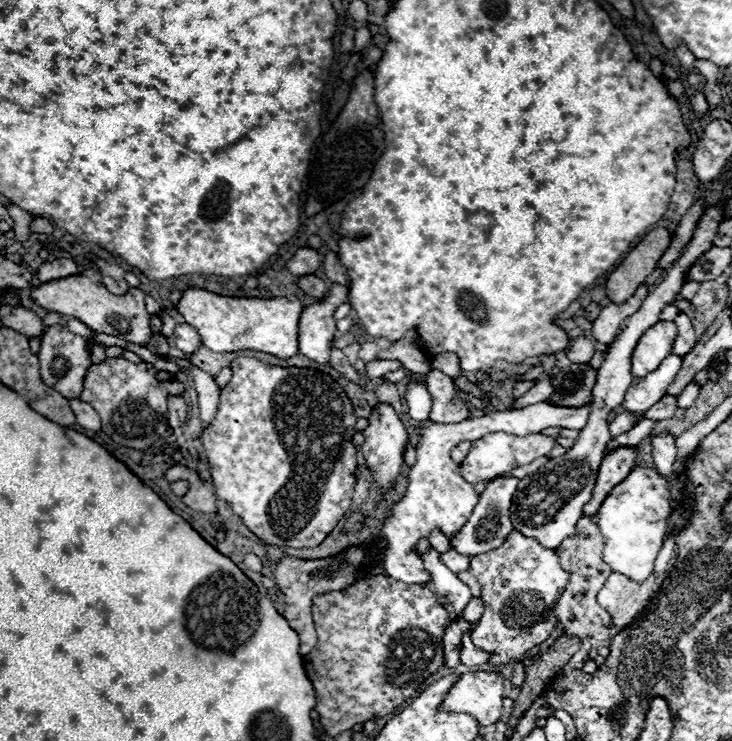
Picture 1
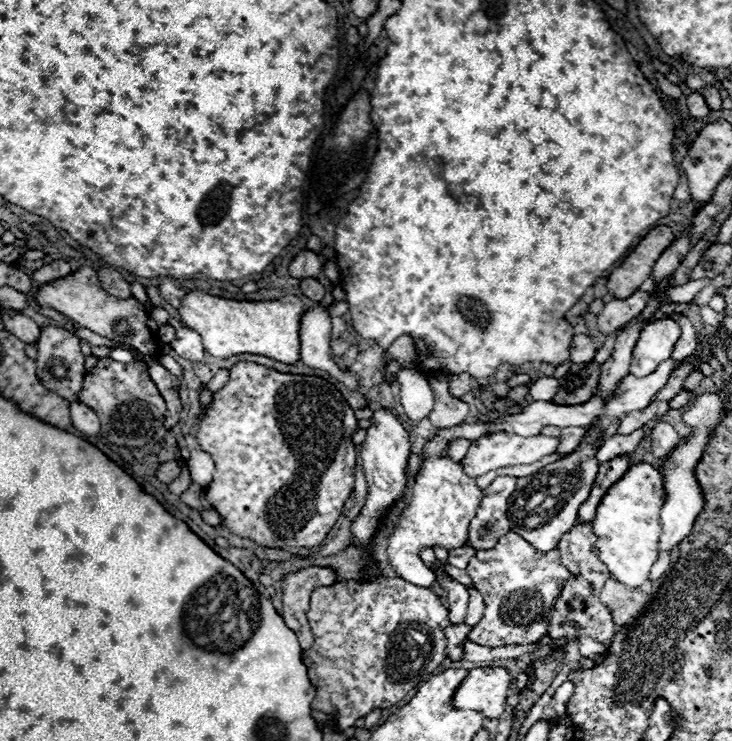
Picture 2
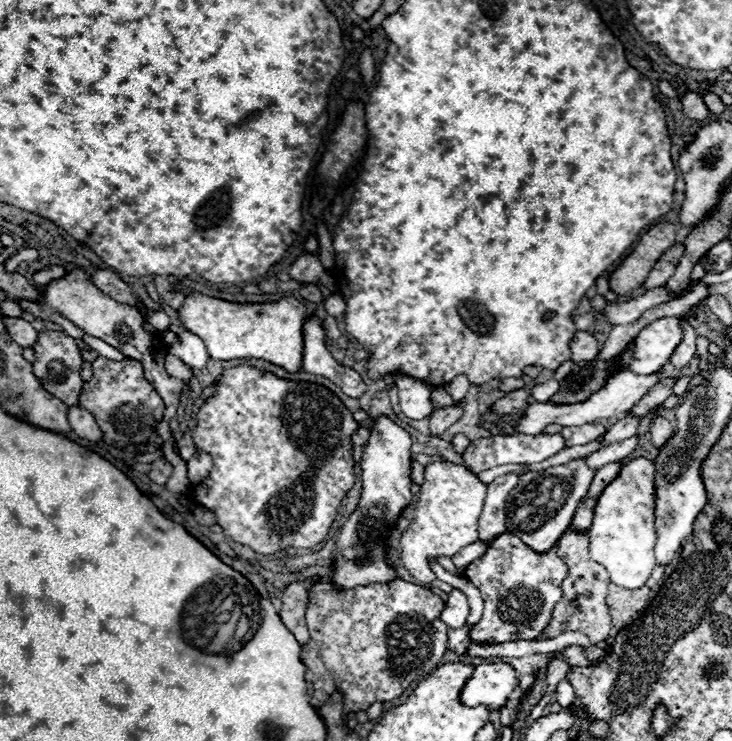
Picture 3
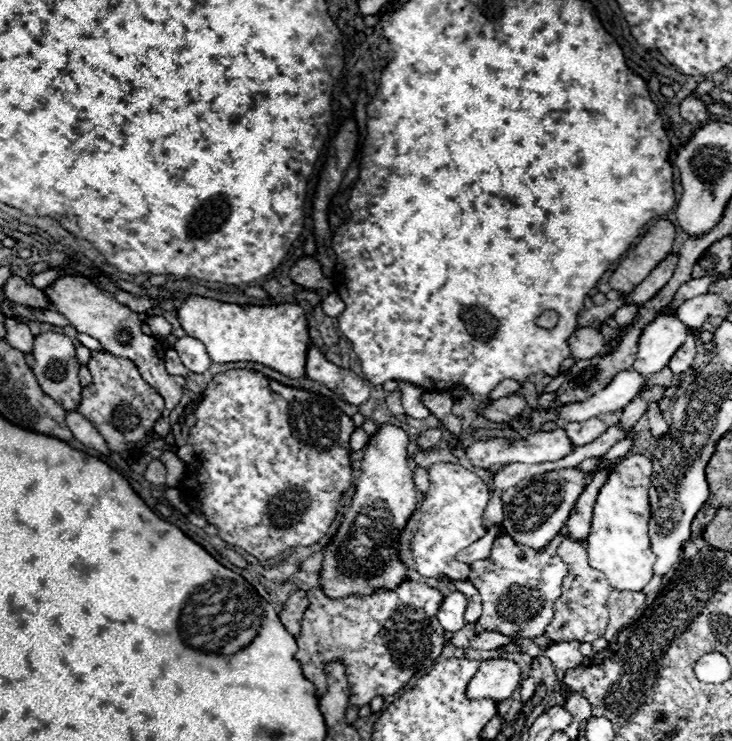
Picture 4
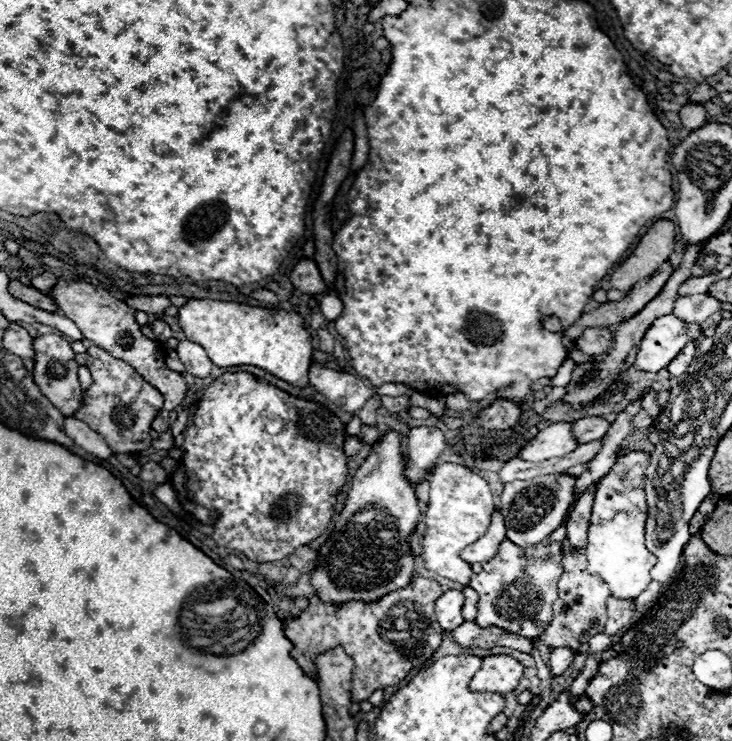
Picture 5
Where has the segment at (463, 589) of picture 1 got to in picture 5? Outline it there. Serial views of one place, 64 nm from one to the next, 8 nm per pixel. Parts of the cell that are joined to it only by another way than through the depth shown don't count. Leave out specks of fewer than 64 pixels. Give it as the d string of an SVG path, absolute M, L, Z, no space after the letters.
M444 592L440 596L440 600L436 602L436 620L444 630L453 631L464 622L462 604L462 592Z

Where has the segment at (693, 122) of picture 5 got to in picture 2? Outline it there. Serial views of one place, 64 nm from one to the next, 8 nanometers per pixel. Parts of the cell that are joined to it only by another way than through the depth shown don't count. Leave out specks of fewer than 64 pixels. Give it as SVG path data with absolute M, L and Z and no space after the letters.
M692 92L692 94L686 98L686 102L688 102L688 110L690 110L690 114L696 116L696 118L704 118L704 116L710 112L710 108L708 108L704 96L698 94L698 92Z

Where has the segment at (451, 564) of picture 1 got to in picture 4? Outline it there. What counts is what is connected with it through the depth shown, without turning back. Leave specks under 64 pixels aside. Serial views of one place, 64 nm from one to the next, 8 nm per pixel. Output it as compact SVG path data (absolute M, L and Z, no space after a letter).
M494 528L492 532L486 532L480 540L476 540L476 544L472 544L472 546L460 550L460 552L456 554L456 560L458 560L458 562L472 564L472 562L476 562L476 560L488 558L488 554L490 554L490 550L492 550L492 544L494 544L494 540L498 538L500 532L504 532L504 530Z

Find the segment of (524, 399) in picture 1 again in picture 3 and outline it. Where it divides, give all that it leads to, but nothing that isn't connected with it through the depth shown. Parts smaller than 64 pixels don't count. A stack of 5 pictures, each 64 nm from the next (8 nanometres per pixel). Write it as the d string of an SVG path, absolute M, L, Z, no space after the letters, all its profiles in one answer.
M546 380L546 382L542 382L542 384L536 384L534 388L532 388L532 398L534 400L538 400L538 402L550 402L550 398L554 396L558 392L558 380Z

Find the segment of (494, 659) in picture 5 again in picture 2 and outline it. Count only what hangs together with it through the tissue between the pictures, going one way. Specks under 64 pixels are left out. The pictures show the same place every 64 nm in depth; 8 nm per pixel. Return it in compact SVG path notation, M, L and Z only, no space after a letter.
M474 668L454 692L452 706L458 710L478 710L484 718L498 718L506 704L512 676L504 668Z

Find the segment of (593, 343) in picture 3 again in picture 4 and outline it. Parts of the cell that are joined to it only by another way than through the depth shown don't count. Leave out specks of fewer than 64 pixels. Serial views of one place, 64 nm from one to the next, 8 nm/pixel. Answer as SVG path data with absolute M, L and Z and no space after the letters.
M580 328L570 336L570 352L576 360L596 358L606 352L608 342L594 328Z

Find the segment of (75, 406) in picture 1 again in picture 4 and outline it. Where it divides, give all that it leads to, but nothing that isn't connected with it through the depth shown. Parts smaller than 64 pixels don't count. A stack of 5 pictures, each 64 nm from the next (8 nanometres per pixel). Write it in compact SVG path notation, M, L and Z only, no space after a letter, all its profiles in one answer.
M70 410L70 412L68 412L68 428L72 428L74 438L80 440L84 446L94 448L94 450L98 450L98 452L102 452L102 454L108 454L108 452L110 452L108 446L106 446L106 442L104 442L104 438L102 438L102 434L94 428L94 424L92 424L88 418L82 416L80 412L76 412L76 410Z

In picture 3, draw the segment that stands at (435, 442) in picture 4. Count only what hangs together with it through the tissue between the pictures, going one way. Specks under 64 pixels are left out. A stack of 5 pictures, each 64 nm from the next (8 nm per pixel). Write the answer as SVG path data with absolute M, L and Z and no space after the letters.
M456 404L456 408L440 408L430 414L430 432L434 436L440 436L446 428L450 428L456 420L464 416L464 410Z

